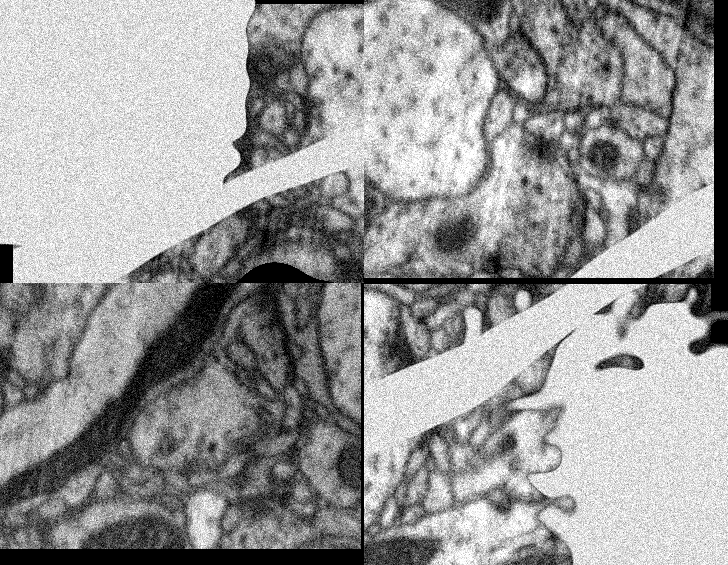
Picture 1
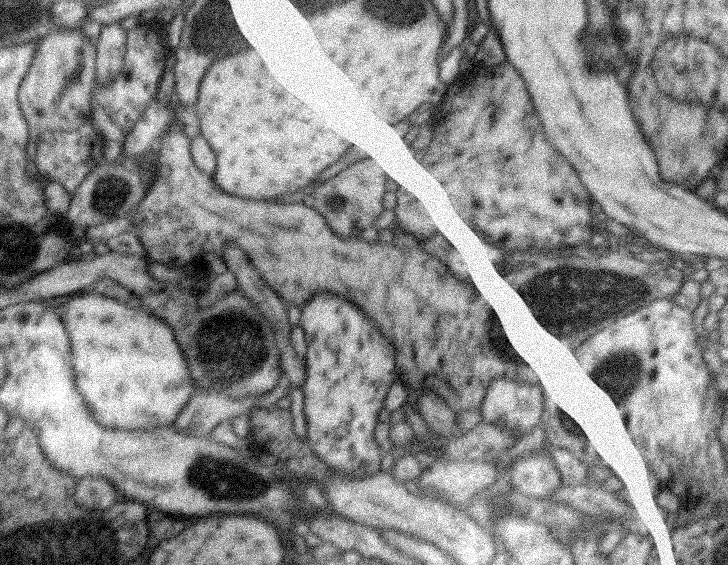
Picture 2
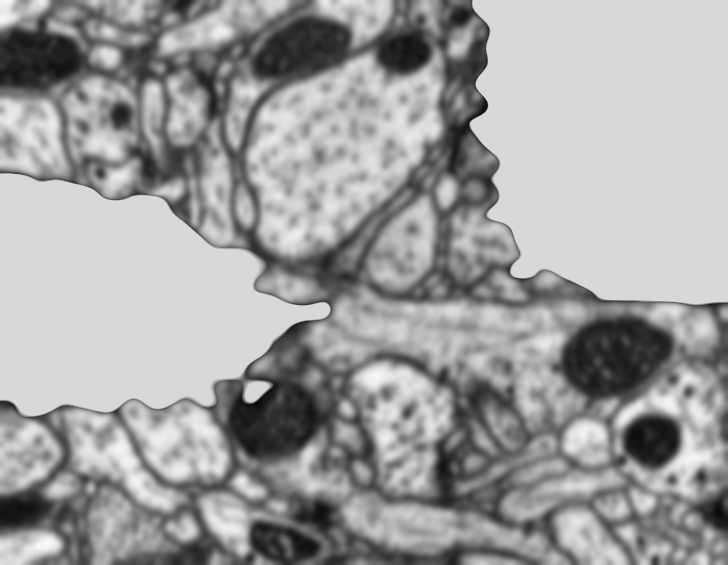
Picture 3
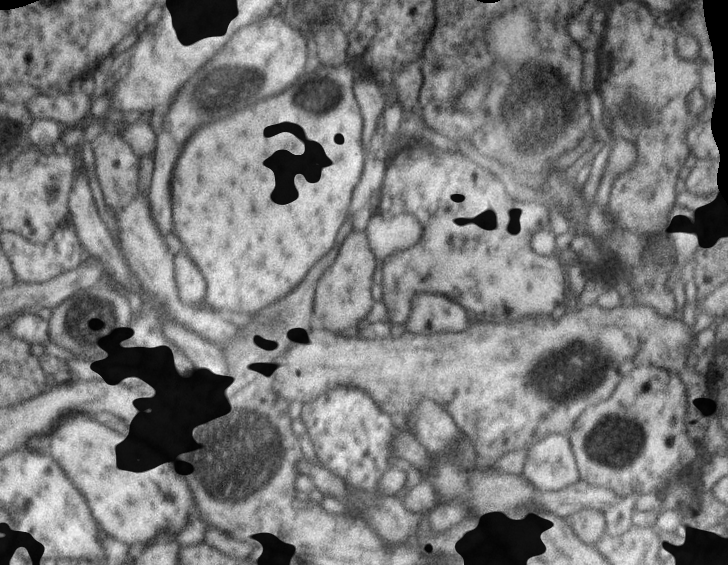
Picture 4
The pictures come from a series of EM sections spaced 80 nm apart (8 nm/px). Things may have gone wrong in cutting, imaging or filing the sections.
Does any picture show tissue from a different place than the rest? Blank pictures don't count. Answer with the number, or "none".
none

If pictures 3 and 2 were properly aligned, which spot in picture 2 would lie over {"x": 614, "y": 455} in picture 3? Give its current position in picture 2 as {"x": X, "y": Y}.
{"x": 541, "y": 426}

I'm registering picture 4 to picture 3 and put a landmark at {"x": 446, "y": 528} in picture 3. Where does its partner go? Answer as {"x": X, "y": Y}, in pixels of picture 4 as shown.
{"x": 408, "y": 558}

